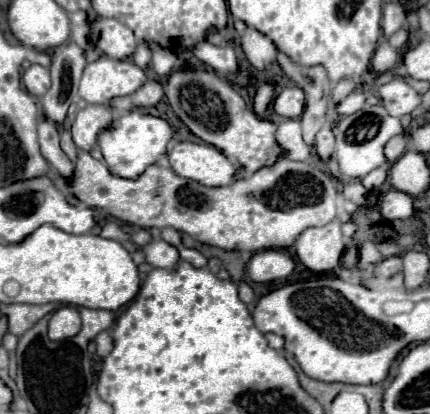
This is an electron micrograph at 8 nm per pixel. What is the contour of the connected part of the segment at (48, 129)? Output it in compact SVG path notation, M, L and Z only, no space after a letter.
M40 120L38 122L38 140L40 140L40 152L46 158L46 162L62 176L62 180L72 182L74 164L60 148L60 134L56 130L56 124L50 120Z

